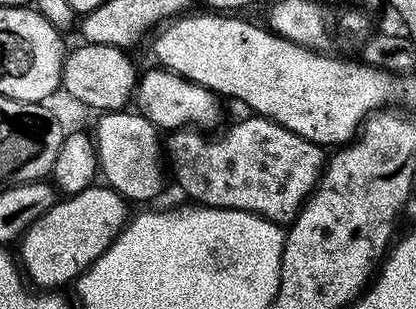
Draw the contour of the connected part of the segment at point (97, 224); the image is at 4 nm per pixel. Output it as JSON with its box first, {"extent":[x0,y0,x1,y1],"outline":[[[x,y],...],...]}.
{"extent":[18,184,126,292],"outline":[[[93,184],[82,192],[57,201],[56,205],[51,206],[40,219],[36,219],[30,224],[19,239],[18,262],[27,281],[41,291],[52,292],[57,288],[64,288],[60,286],[66,285],[68,281],[69,285],[73,280],[79,278],[93,262],[97,262],[104,255],[106,247],[112,245],[117,234],[124,229],[126,225],[124,205],[126,205],[125,199],[107,184]]]}

